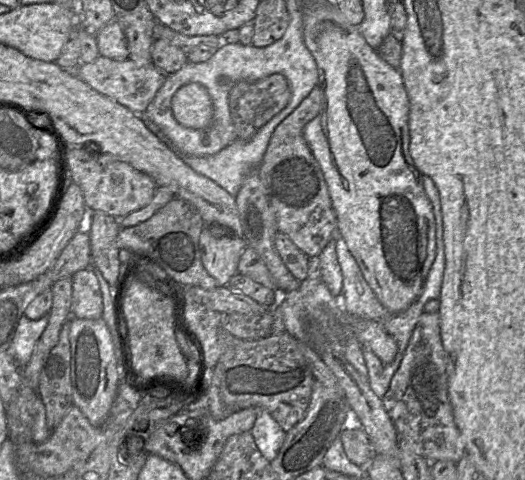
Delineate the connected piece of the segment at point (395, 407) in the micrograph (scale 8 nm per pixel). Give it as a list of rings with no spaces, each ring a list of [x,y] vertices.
[[[439,312],[420,315],[401,363],[382,397],[382,404],[397,433],[416,454],[430,462],[445,460],[454,463],[465,455],[448,396],[447,358],[440,335]]]

